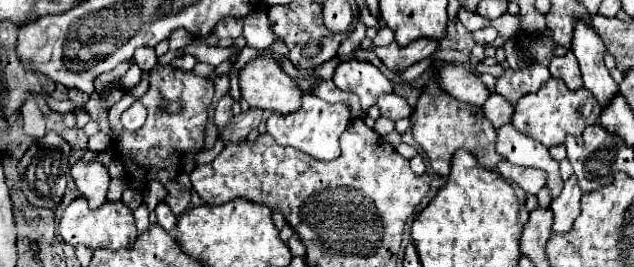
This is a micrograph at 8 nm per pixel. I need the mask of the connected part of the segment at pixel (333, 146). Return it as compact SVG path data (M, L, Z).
M306 94L302 98L300 110L292 114L272 114L266 120L266 128L268 128L268 134L272 134L280 146L292 146L304 154L310 154L316 160L336 160L340 154L338 138L346 130L350 120L352 120L352 114L348 104L344 102L328 104L312 94Z

